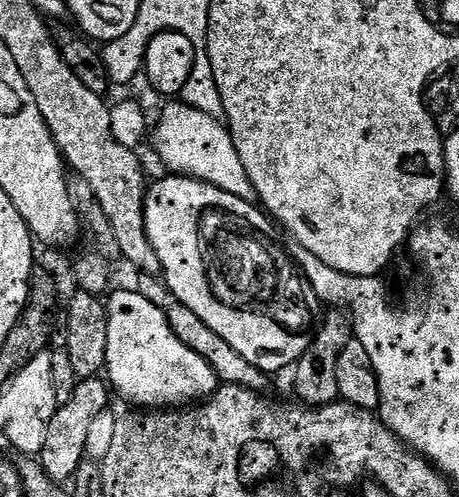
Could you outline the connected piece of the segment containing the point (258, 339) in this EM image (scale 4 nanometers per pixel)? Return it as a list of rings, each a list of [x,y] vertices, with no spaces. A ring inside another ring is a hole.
[[[163,176],[167,177],[160,179],[156,189],[155,186],[148,188],[143,210],[145,231],[149,235],[149,243],[153,243],[153,251],[157,251],[161,277],[167,280],[167,285],[175,296],[172,298],[178,304],[189,307],[189,311],[194,311],[203,322],[209,323],[209,327],[213,327],[213,331],[217,331],[217,335],[221,335],[221,339],[225,339],[225,343],[229,343],[233,351],[241,351],[241,355],[245,355],[245,359],[249,359],[253,367],[262,369],[268,375],[279,373],[282,369],[290,370],[295,362],[301,359],[301,355],[305,355],[311,338],[315,336],[317,322],[321,317],[321,302],[294,260],[288,254],[286,257],[282,247],[275,242],[276,222],[271,217],[266,221],[259,221],[259,214],[264,210],[258,204],[247,209],[249,201],[237,199],[237,195],[229,195],[229,191],[221,191],[195,177]],[[207,205],[223,205],[223,209],[231,209],[231,213],[243,213],[243,217],[247,217],[247,221],[251,221],[251,225],[259,229],[259,253],[263,253],[259,261],[267,261],[267,265],[263,265],[263,269],[259,269],[259,265],[255,265],[255,269],[247,269],[247,305],[243,305],[243,309],[219,309],[219,305],[211,301],[211,289],[207,289],[203,265],[199,265],[199,237],[195,237],[195,217],[199,217],[199,209],[207,209]]]

